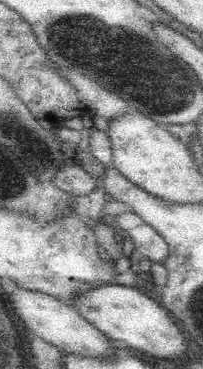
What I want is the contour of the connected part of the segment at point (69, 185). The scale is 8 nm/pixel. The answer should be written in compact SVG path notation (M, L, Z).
M75 163L62 168L57 173L56 179L52 181L52 184L72 197L88 195L88 193L92 193L94 189L101 186L101 183L90 176L82 166Z

